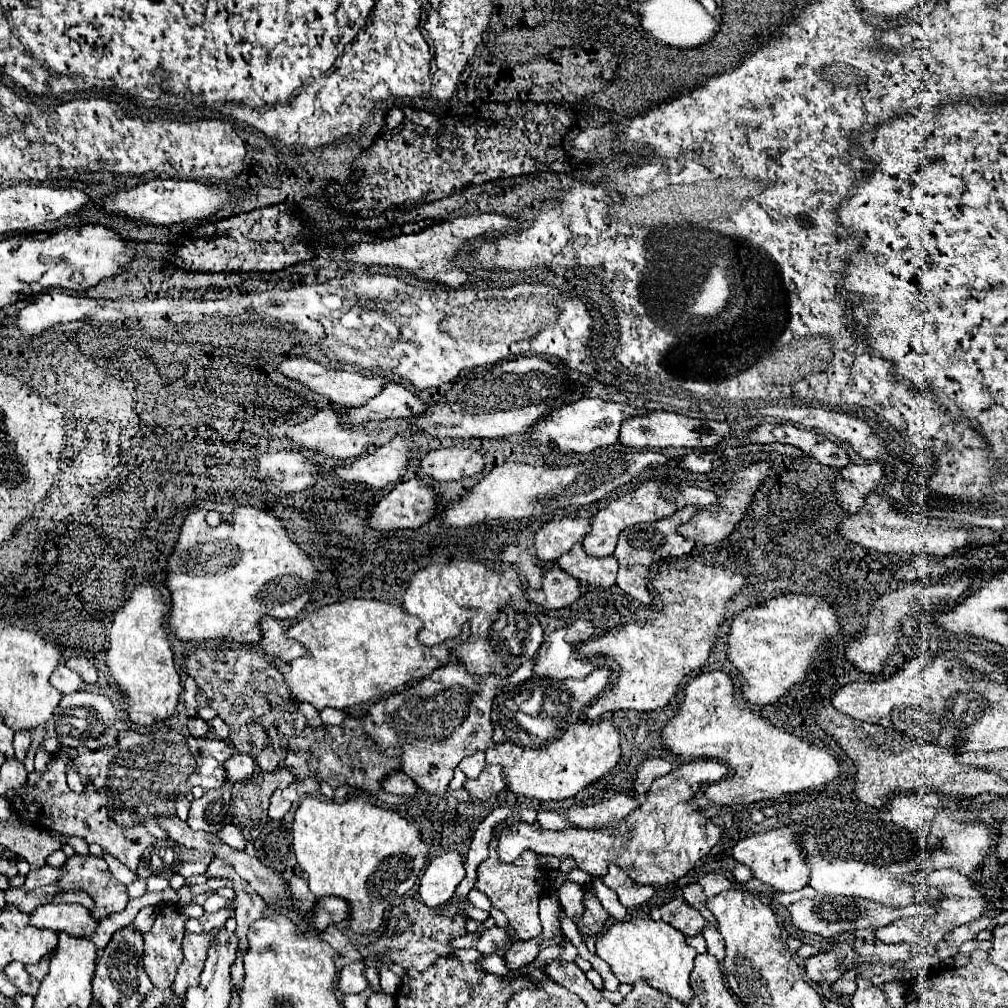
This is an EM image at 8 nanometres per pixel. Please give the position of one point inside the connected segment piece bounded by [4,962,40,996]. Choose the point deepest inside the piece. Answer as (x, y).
(18, 976)

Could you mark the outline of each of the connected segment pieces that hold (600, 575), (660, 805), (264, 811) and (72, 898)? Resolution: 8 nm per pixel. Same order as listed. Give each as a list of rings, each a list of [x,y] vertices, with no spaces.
[[[574,544],[570,552],[562,554],[558,558],[558,566],[578,578],[580,582],[588,582],[592,586],[612,586],[616,582],[616,572],[618,572],[618,562],[614,556],[604,556],[604,558],[594,558],[588,556],[582,550],[582,544]]]
[[[708,758],[686,762],[658,778],[640,808],[630,812],[620,824],[610,824],[604,830],[570,828],[554,832],[540,828],[540,824],[518,822],[516,826],[502,830],[498,838],[498,856],[502,862],[514,862],[526,848],[530,848],[536,854],[556,858],[572,856],[580,870],[596,878],[602,878],[608,864],[614,862],[638,884],[662,886],[676,882],[720,840],[722,828],[702,816],[700,808],[694,806],[694,794],[700,794],[706,784],[726,778],[728,772],[730,770],[726,770],[726,766]]]
[[[278,768],[270,774],[256,772],[242,782],[232,784],[232,822],[242,828],[244,836],[254,842],[268,822],[268,800],[276,788],[294,782],[294,774]]]
[[[83,891],[78,892],[67,892],[58,895],[54,900],[52,900],[53,903],[79,903],[82,904],[85,908],[88,908],[88,910],[91,910],[94,906],[93,899]]]

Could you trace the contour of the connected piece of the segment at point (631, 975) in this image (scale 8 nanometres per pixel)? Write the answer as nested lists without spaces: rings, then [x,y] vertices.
[[[634,916],[628,922],[614,922],[606,930],[598,934],[596,940],[596,954],[612,968],[614,976],[620,982],[634,984],[636,980],[644,978],[654,988],[666,992],[668,996],[688,1004],[692,1000],[692,990],[688,984],[696,950],[688,946],[686,936],[666,922],[656,922],[652,918]]]

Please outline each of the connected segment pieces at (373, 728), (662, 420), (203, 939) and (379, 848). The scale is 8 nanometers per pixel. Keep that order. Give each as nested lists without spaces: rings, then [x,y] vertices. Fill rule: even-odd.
[[[452,660],[416,684],[422,686],[410,686],[400,694],[372,704],[364,724],[366,734],[382,748],[400,746],[404,750],[402,772],[406,772],[430,800],[438,802],[444,800],[458,762],[468,754],[492,746],[490,706],[494,698],[506,690],[508,678],[498,674],[470,674],[462,662]]]
[[[652,412],[648,416],[636,416],[622,424],[620,430],[620,442],[628,448],[668,448],[668,446],[682,446],[682,448],[714,448],[718,446],[726,436],[732,434],[732,428],[724,422],[714,420],[698,420],[688,418],[682,414],[670,414],[670,412]]]
[[[186,932],[182,942],[184,942],[184,960],[178,966],[178,974],[176,974],[176,980],[172,986],[178,998],[184,998],[186,990],[190,986],[198,984],[198,976],[204,968],[206,950],[212,944],[212,934],[190,934],[190,932]]]
[[[306,796],[294,812],[292,830],[294,854],[298,866],[308,876],[310,892],[346,898],[350,902],[350,928],[356,934],[366,934],[380,928],[386,908],[392,908],[416,884],[416,878],[424,870],[428,858],[426,844],[422,842],[420,830],[414,822],[402,818],[396,810],[374,806],[362,796],[352,796],[342,804],[330,804],[330,800]]]

